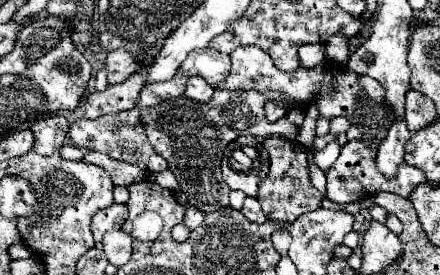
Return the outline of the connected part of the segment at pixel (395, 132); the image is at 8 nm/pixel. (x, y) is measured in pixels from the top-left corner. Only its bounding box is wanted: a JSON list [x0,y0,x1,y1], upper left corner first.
[378,118,410,176]

